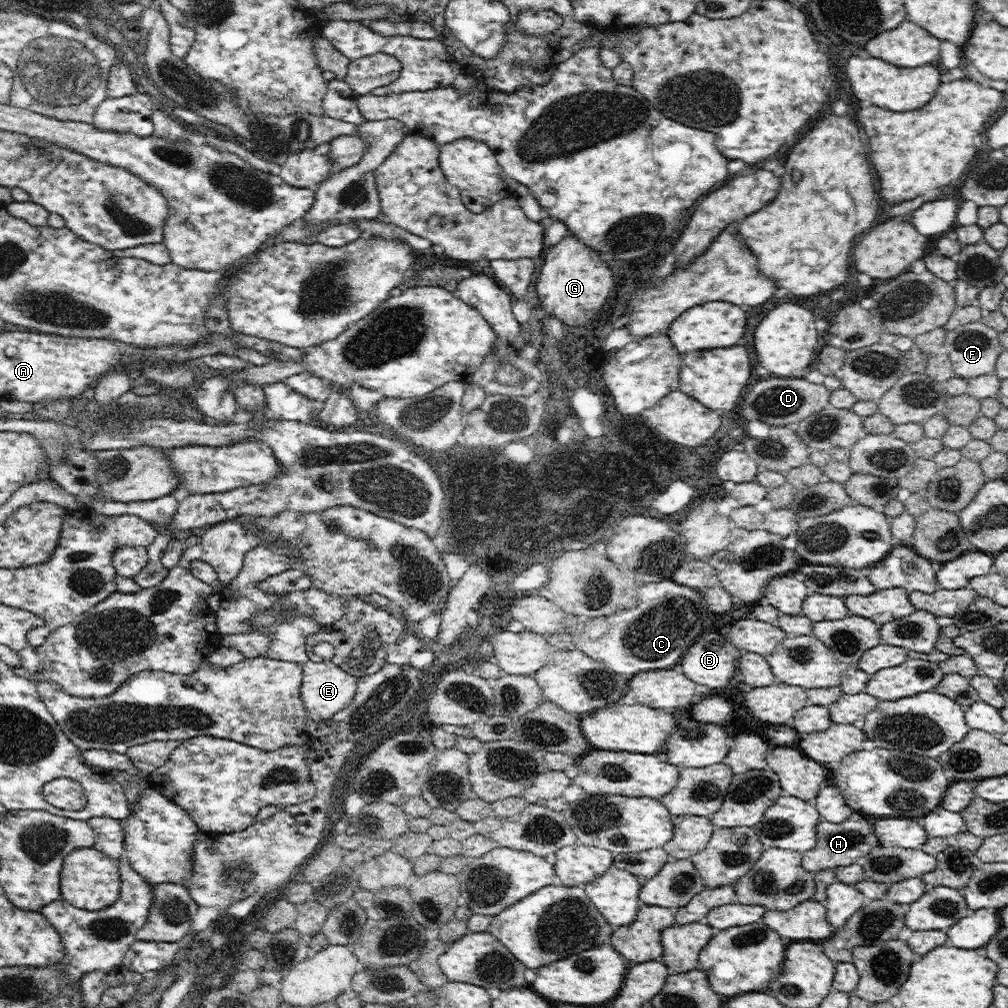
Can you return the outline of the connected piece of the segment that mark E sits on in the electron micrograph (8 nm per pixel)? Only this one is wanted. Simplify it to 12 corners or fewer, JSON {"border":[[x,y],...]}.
{"border":[[331,660],[301,667],[308,720],[354,700],[358,678]]}

